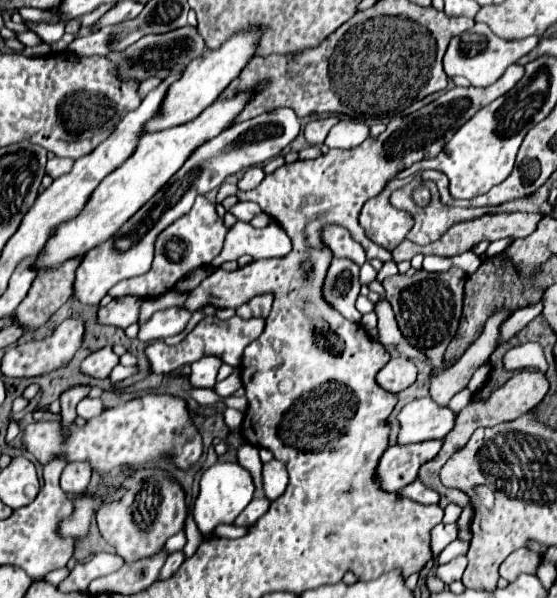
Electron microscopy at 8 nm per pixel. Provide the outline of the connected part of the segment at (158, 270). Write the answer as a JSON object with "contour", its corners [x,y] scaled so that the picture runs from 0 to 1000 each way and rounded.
{"contour":[[[354,329],[346,349],[332,363],[325,363],[311,376],[303,376],[303,383],[296,383],[289,390],[289,396],[282,396],[282,406],[278,406],[278,436],[275,436],[271,453],[260,457],[260,460],[253,460],[253,463],[214,470],[196,487],[196,493],[199,497],[224,497],[224,493],[275,497],[275,493],[296,490],[303,480],[311,483],[325,467],[332,467],[336,460],[343,460],[354,446],[375,443],[397,423],[408,386],[411,383],[404,380],[400,366],[390,360],[386,343],[375,339],[368,329]]]}

